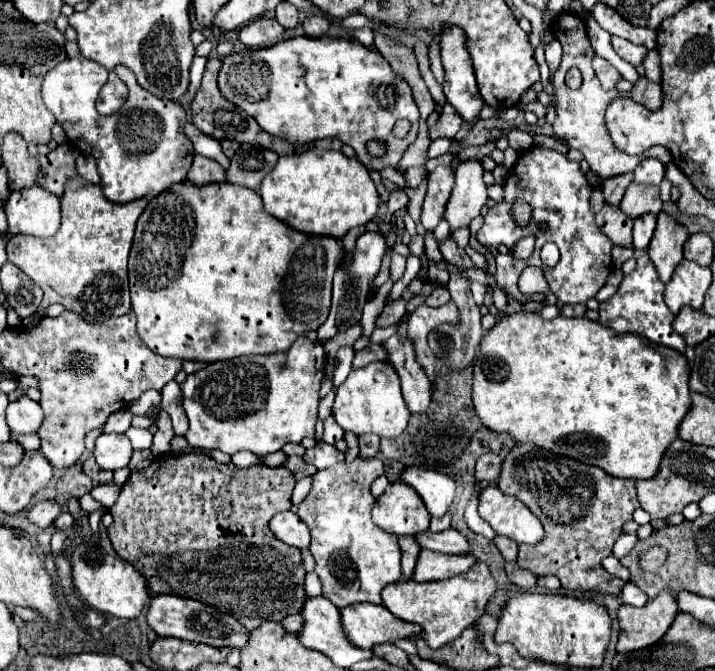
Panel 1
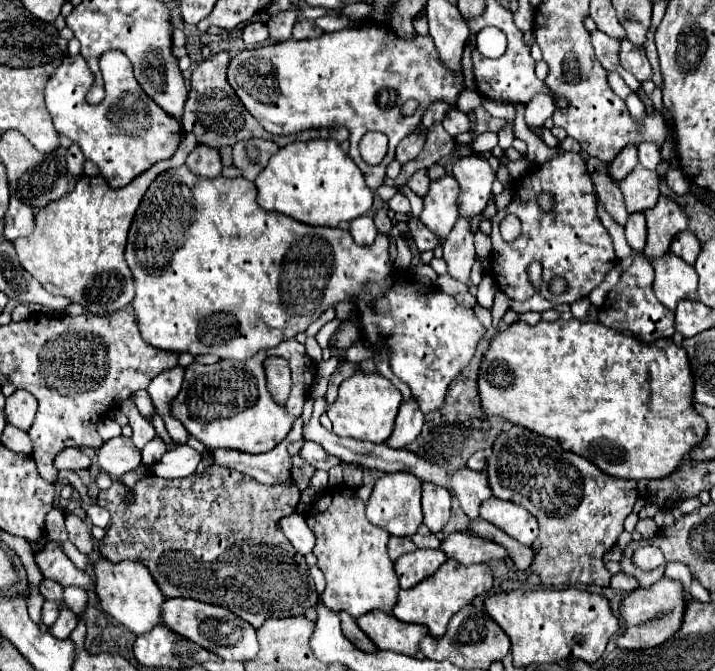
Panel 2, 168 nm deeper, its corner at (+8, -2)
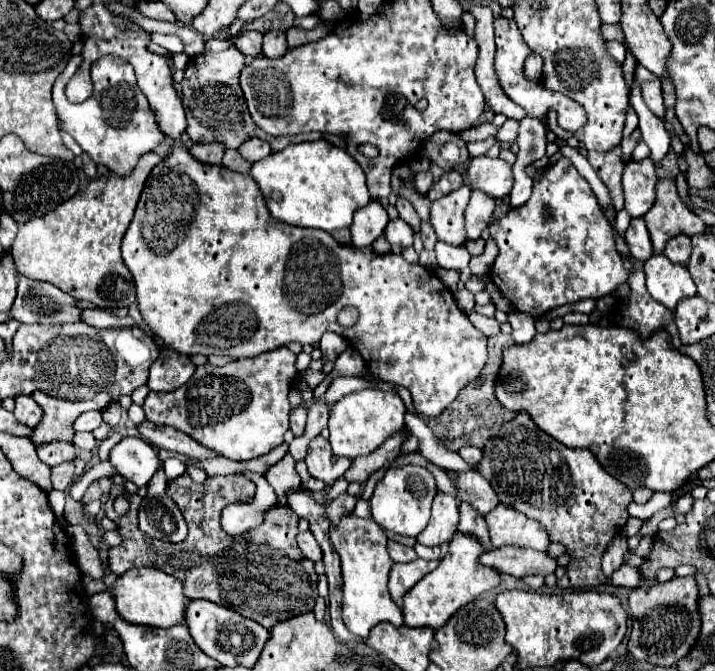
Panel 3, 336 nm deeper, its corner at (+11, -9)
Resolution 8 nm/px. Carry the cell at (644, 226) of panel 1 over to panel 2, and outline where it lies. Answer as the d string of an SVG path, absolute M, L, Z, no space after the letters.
M631 213L629 221L625 225L625 235L627 235L627 243L635 249L635 251L643 251L645 243L647 243L647 229L645 229L645 215L643 213Z

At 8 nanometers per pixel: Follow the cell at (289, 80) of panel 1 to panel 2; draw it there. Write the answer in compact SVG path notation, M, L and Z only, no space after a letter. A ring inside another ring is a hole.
M367 19L365 25L357 25L335 33L323 33L319 39L303 39L303 41L289 39L283 43L273 43L251 51L245 49L233 55L227 79L235 89L235 93L239 95L239 99L243 101L243 105L247 107L247 111L271 135L291 135L319 127L347 127L351 133L349 155L363 171L371 191L383 185L385 169L395 159L395 147L421 123L425 109L435 101L445 101L451 107L455 107L461 91L465 89L461 71L451 71L441 63L431 35L415 33L413 39L401 39L393 35L389 27L377 25L371 19ZM407 99L419 101L419 109L413 117L405 117L401 111L401 105ZM367 131L381 131L389 137L389 151L379 165L369 165L359 155L359 141Z

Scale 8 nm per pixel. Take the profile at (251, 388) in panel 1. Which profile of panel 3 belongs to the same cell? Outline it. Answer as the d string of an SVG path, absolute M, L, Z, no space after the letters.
M286 346L250 360L234 360L226 366L198 366L196 374L178 390L168 394L148 394L144 414L150 422L174 426L202 446L230 460L252 460L280 446L288 430L288 392L298 378L296 354Z

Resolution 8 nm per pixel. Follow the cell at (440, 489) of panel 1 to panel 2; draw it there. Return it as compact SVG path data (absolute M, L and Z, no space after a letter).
M423 483L423 523L439 533L451 517L451 493L439 485Z

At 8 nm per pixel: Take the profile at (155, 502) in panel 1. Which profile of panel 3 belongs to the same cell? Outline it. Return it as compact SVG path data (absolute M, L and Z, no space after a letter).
M188 474L168 480L166 494L176 502L188 524L186 540L178 544L156 540L138 528L138 510L142 502L138 494L130 496L132 506L126 516L114 516L112 500L118 494L124 494L124 490L120 486L112 486L104 504L106 516L116 522L116 530L122 536L122 544L108 550L110 572L124 574L134 566L158 568L184 584L184 596L188 600L210 600L262 624L268 630L280 620L306 614L314 608L318 598L318 574L314 572L314 564L306 560L296 546L298 516L294 512L274 504L264 512L264 522L260 526L240 536L230 536L222 530L220 514L228 504L254 500L256 486L242 474L208 478L204 484L194 484Z

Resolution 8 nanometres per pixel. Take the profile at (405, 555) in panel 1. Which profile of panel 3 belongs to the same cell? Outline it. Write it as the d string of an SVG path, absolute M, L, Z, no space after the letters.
M388 542L388 554L394 562L412 562L416 558L414 548L398 544L398 542Z

